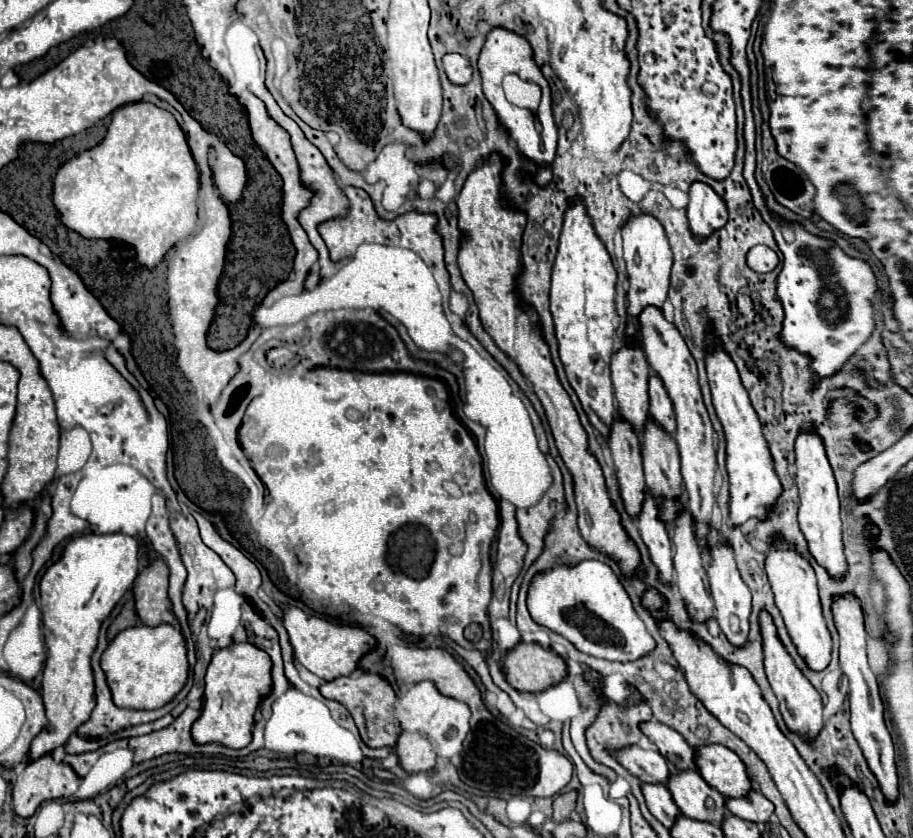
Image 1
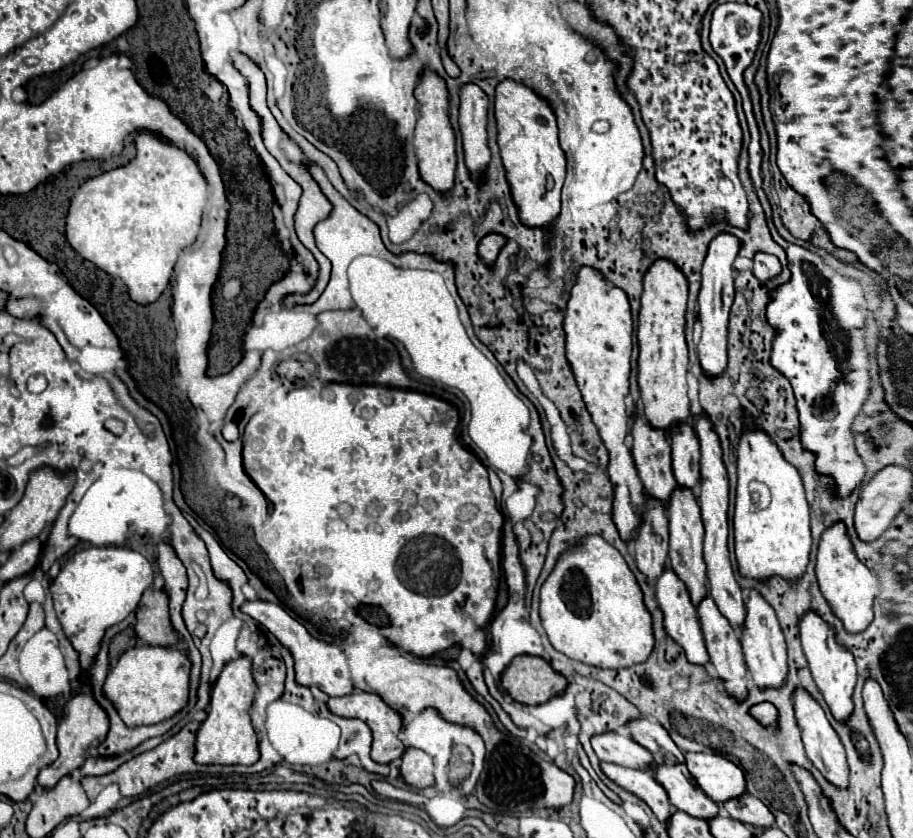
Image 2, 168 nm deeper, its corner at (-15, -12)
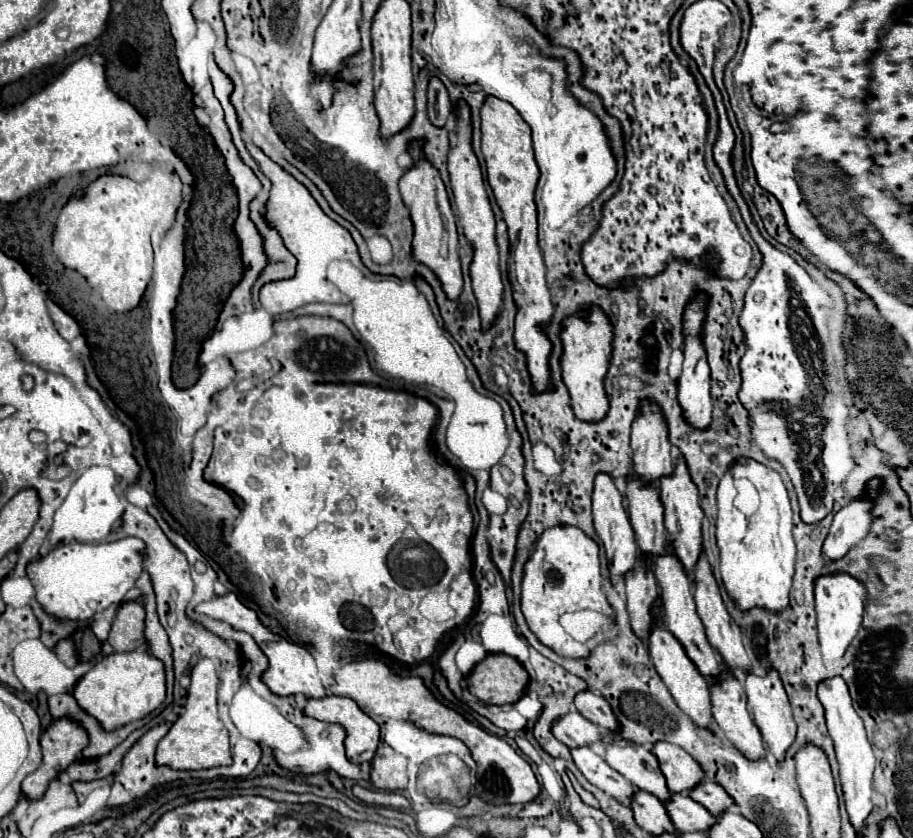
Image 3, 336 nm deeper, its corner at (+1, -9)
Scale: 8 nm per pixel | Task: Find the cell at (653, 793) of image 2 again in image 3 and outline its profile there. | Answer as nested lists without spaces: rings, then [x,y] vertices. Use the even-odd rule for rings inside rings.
[[[580,747],[580,749],[572,749],[572,757],[576,767],[592,785],[606,791],[608,795],[618,799],[622,805],[626,807],[632,805],[636,787],[626,777],[616,773],[616,769],[612,769],[600,755],[596,755],[588,747]]]

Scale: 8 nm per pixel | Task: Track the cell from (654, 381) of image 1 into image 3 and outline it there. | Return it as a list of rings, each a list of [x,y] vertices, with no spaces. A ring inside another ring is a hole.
[[[684,455],[678,457],[678,463],[670,475],[660,477],[660,501],[664,505],[664,523],[668,531],[668,543],[672,545],[674,553],[678,555],[680,563],[688,573],[692,573],[692,567],[702,551],[702,509],[698,505],[698,487],[690,479]]]

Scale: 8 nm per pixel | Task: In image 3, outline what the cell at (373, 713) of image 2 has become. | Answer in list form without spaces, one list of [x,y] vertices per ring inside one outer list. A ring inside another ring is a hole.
[[[330,695],[330,697],[322,697],[322,699],[308,699],[304,713],[318,719],[318,721],[328,721],[328,723],[340,723],[346,729],[346,757],[352,763],[368,763],[372,761],[372,757],[376,755],[378,743],[380,743],[380,727],[378,723],[366,715],[358,703],[350,697],[338,697],[338,695]]]

